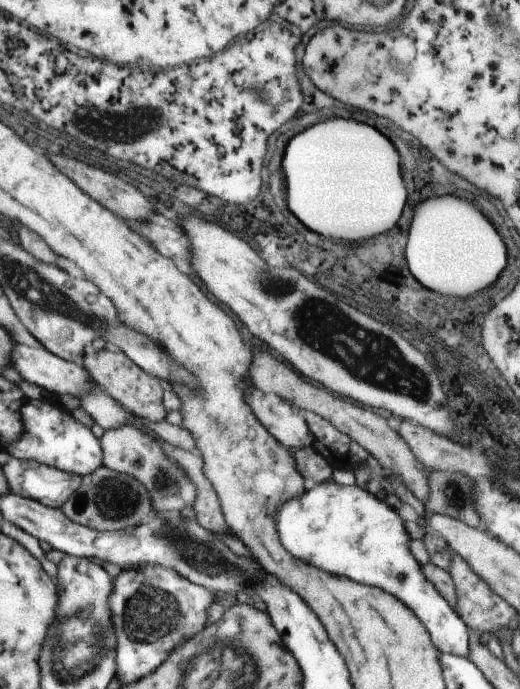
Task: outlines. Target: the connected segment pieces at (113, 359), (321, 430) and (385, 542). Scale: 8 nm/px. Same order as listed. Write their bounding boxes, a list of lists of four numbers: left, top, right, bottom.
[[84,346,166,422],[304,411,369,472],[274,481,471,658]]

